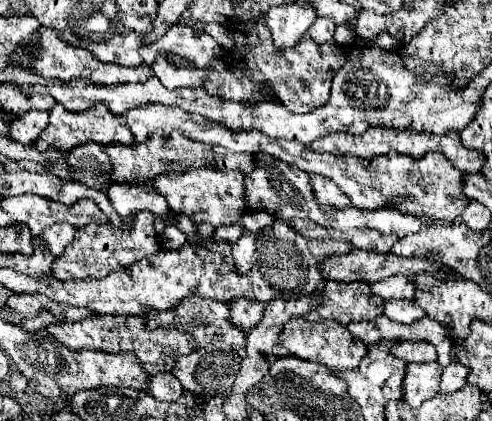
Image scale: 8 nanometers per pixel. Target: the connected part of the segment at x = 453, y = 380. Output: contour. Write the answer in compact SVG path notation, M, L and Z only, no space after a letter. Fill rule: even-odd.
M456 351L450 353L450 365L442 373L440 391L456 391L456 389L464 387L466 377L468 377L468 369L462 363L456 363Z

